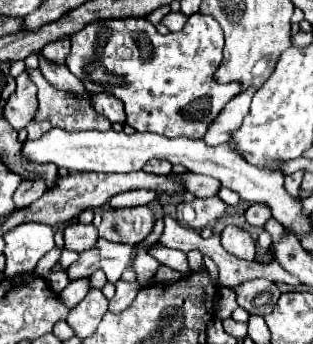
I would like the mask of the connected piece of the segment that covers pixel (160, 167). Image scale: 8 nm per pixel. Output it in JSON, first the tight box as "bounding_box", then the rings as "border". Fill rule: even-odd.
{"bounding_box":[143,159,171,175],"border":[[[153,159],[153,161],[145,163],[143,171],[145,171],[145,173],[155,173],[155,175],[169,175],[169,173],[171,173],[171,163],[169,163],[169,161]]]}

